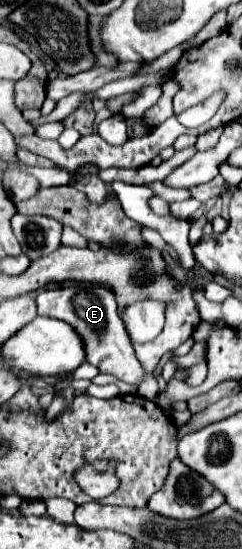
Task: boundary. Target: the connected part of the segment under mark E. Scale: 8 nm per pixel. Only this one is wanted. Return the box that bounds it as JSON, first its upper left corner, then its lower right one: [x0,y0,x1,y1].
[36,284,160,400]

